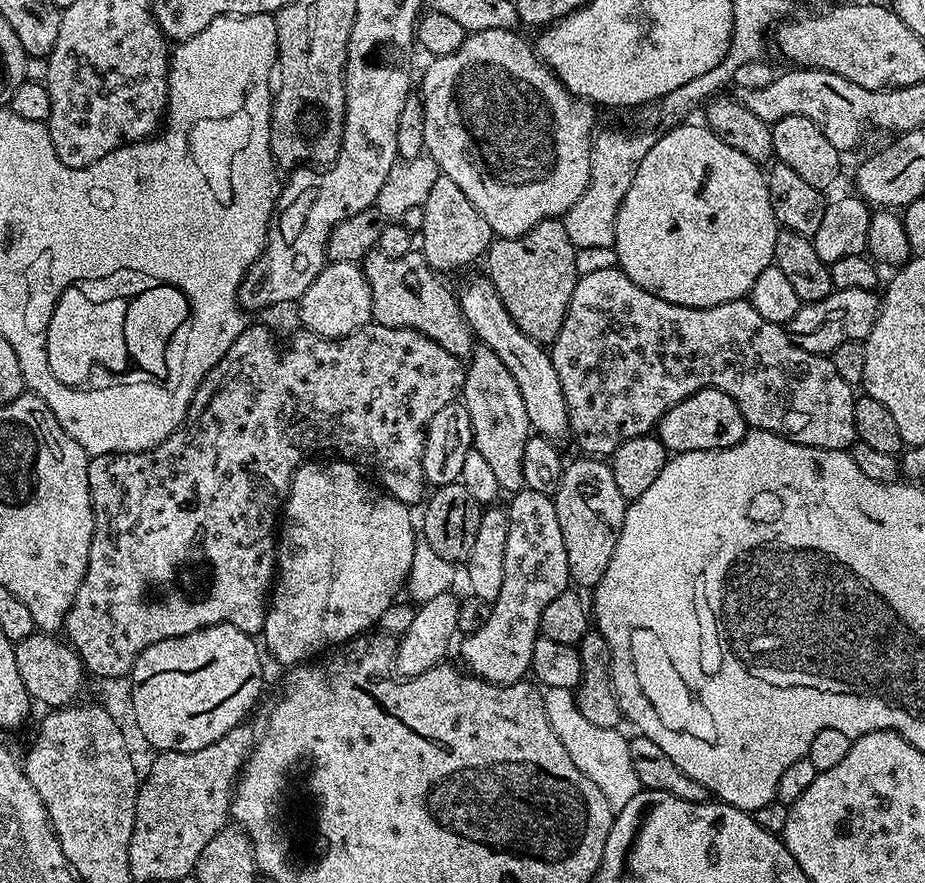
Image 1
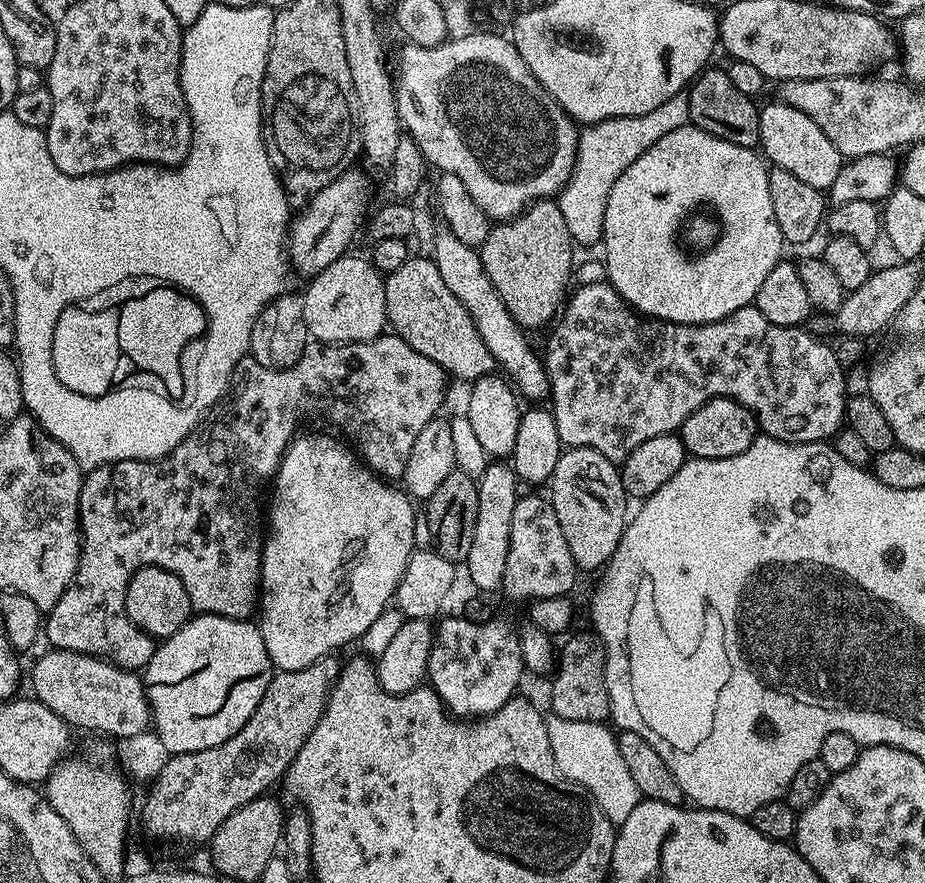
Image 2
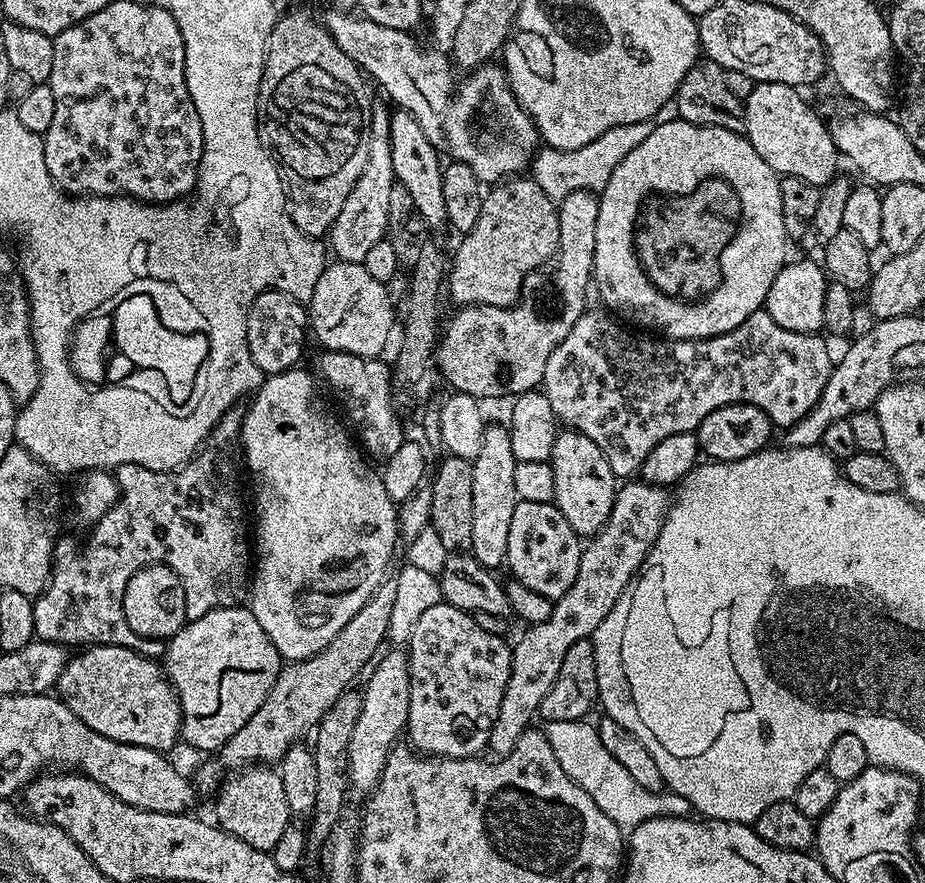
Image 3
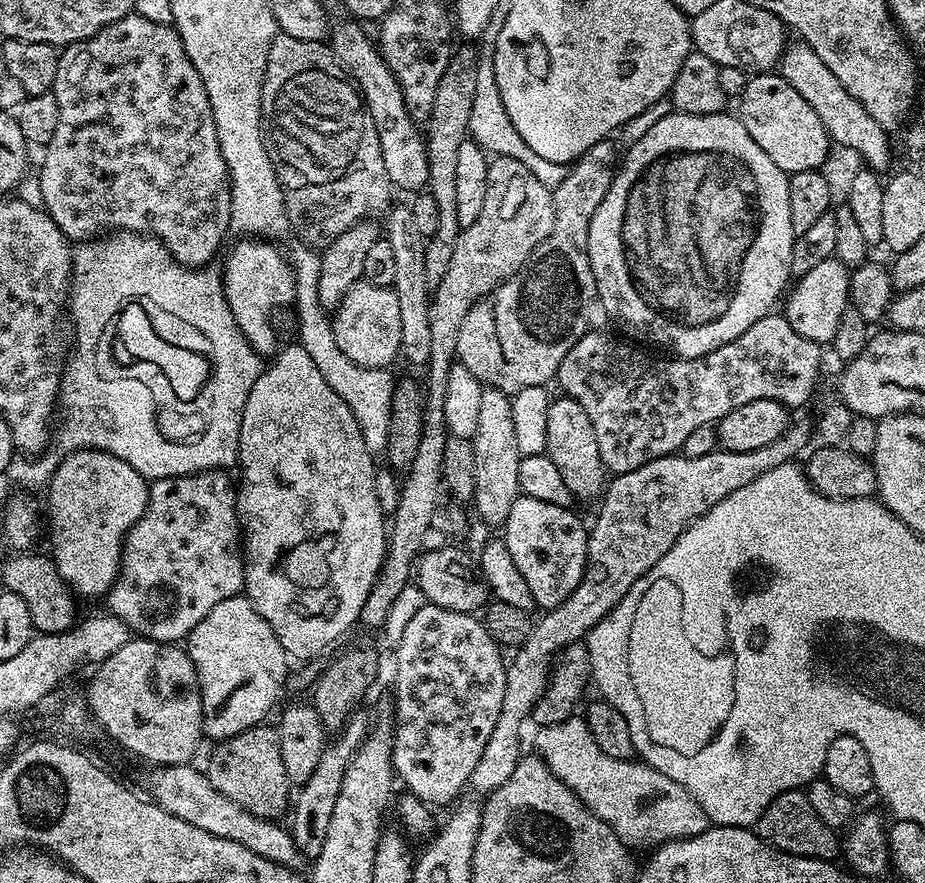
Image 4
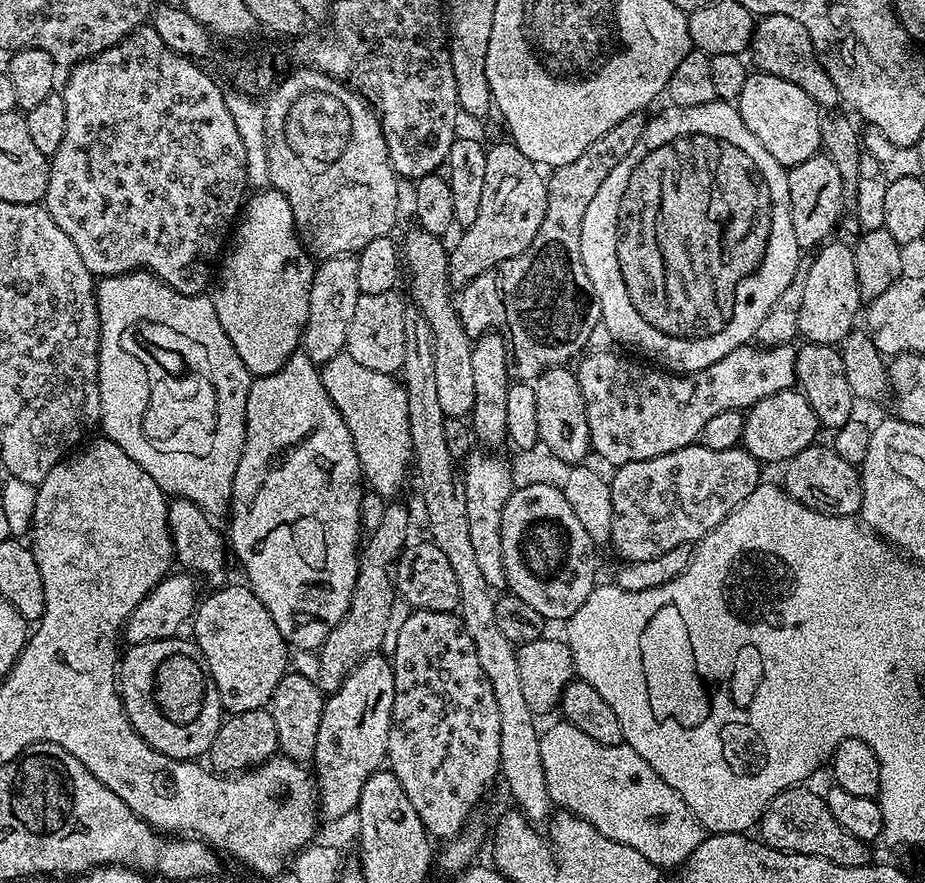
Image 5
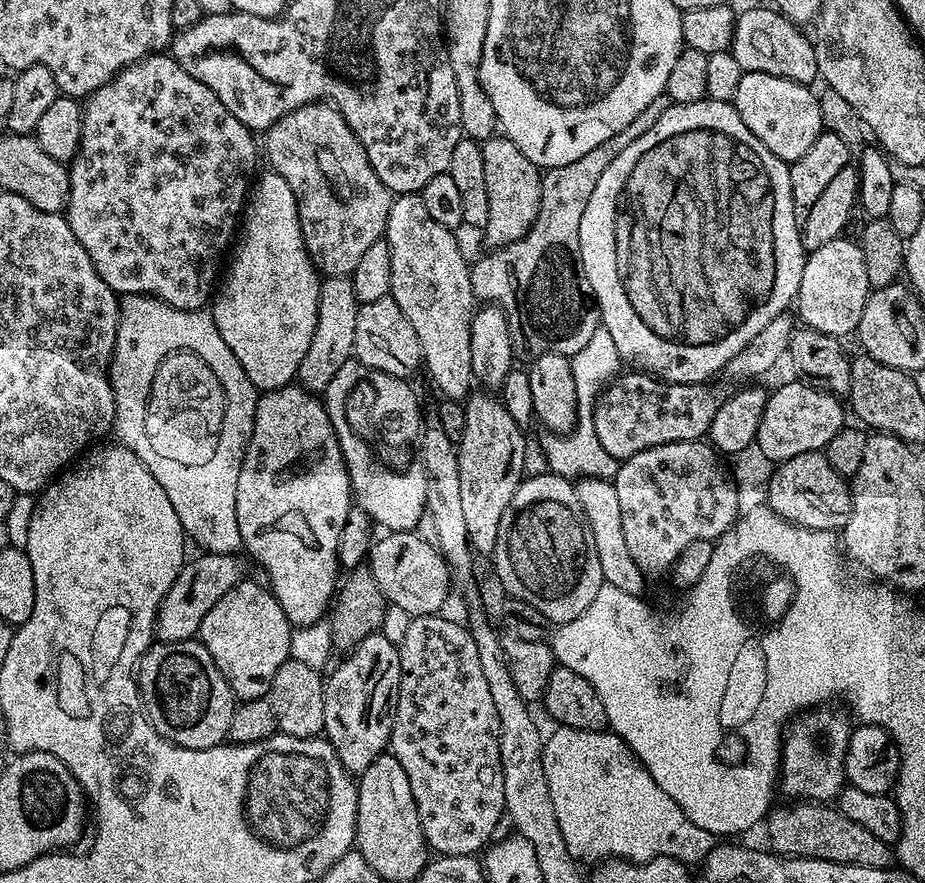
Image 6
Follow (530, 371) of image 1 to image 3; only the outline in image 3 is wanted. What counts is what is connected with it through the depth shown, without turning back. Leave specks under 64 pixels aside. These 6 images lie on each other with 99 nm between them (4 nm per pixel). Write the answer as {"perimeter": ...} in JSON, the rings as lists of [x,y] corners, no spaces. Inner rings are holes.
{"perimeter":[[[399,110],[391,113],[390,122],[390,156],[394,162],[394,174],[396,182],[406,186],[410,190],[410,198],[416,207],[415,213],[424,220],[425,225],[431,228],[449,227],[448,215],[446,214],[446,201],[442,195],[442,174],[444,164],[440,160],[441,153],[422,134],[422,126],[414,122],[409,112]]]}

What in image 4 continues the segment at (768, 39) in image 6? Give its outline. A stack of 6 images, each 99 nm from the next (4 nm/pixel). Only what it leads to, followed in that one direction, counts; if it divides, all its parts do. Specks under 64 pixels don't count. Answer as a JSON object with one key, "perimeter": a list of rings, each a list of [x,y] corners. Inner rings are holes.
{"perimeter":[[[803,42],[789,43],[784,49],[784,56],[778,65],[778,74],[806,98],[806,103],[814,109],[814,114],[822,118],[822,126],[828,131],[833,145],[841,144],[852,152],[857,152],[864,159],[863,163],[873,170],[884,170],[892,160],[892,148],[888,145],[889,133],[870,114],[866,114],[866,106],[854,98],[838,82],[838,77],[826,67],[826,62],[814,54],[809,44]]]}

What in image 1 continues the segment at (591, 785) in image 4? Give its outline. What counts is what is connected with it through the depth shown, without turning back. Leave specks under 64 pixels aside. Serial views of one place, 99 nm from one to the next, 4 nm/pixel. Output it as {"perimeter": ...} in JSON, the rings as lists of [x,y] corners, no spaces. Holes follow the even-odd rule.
{"perimeter":[[[544,688],[544,705],[546,706],[546,718],[558,734],[562,746],[566,746],[566,754],[570,754],[570,759],[574,766],[602,794],[606,794],[606,802],[610,802],[613,810],[619,810],[634,798],[634,794],[642,791],[638,782],[638,774],[634,774],[634,766],[630,762],[630,746],[628,745],[629,737],[623,736],[623,731],[607,728],[606,726],[594,726],[594,722],[582,715],[582,710],[578,710],[576,698],[571,688]]]}

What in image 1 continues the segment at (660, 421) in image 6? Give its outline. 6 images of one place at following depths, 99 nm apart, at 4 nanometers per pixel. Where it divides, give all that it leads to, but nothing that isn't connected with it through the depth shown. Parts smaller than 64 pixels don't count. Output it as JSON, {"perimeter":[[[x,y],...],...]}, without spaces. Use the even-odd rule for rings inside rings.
{"perimeter":[[[619,266],[606,270],[595,271],[594,273],[580,276],[574,286],[574,294],[568,303],[566,318],[562,322],[562,330],[557,334],[555,342],[550,346],[550,355],[554,362],[554,370],[558,370],[558,382],[562,382],[562,394],[566,398],[566,410],[568,411],[568,430],[571,439],[576,439],[576,444],[581,448],[581,453],[592,458],[608,458],[616,448],[622,446],[627,439],[638,438],[649,435],[659,425],[660,420],[678,402],[682,402],[690,394],[694,394],[703,388],[717,388],[730,398],[742,410],[744,420],[749,429],[761,428],[767,432],[773,432],[779,436],[785,436],[806,446],[825,448],[826,450],[848,450],[856,443],[856,427],[854,426],[854,395],[853,385],[847,384],[845,379],[834,370],[834,362],[827,356],[810,350],[802,350],[792,341],[791,336],[781,325],[774,322],[766,322],[758,310],[747,299],[741,298],[722,302],[718,306],[709,308],[691,308],[690,306],[678,306],[642,290],[623,272]]]}

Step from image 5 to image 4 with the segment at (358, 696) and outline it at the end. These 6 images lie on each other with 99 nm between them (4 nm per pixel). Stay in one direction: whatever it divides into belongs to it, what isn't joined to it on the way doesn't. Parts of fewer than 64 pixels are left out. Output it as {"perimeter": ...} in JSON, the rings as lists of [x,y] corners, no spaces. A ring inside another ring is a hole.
{"perimeter":[[[357,710],[345,722],[343,728],[335,733],[336,741],[329,743],[324,749],[322,758],[318,761],[318,767],[314,774],[305,784],[299,785],[297,794],[294,796],[294,803],[290,808],[290,831],[294,842],[300,847],[300,851],[305,857],[314,858],[322,850],[322,842],[326,842],[326,830],[330,826],[330,814],[334,814],[334,804],[338,794],[342,790],[342,778],[354,758],[354,754],[362,746],[362,742],[370,731],[370,720],[362,714],[363,711]]]}

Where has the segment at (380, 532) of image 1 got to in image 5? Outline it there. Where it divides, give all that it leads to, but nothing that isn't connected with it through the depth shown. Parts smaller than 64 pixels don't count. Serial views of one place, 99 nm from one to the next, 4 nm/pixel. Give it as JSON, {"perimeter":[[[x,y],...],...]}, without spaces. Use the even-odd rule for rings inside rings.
{"perimeter":[[[297,350],[281,368],[274,370],[274,374],[255,377],[246,398],[246,438],[242,446],[242,458],[238,458],[238,470],[234,470],[230,505],[232,525],[226,528],[226,536],[230,541],[231,555],[235,559],[237,556],[241,566],[244,567],[243,579],[247,587],[252,589],[258,602],[262,602],[262,606],[270,610],[270,618],[274,618],[278,634],[282,634],[282,638],[293,649],[319,649],[327,635],[342,622],[347,608],[351,605],[351,594],[354,593],[355,579],[359,574],[359,552],[362,547],[360,499],[364,497],[365,491],[358,462],[358,450],[354,450],[354,438],[350,434],[350,426],[346,426],[330,394],[326,394],[326,386],[320,377],[320,368],[313,364],[312,359],[303,350]]]}

